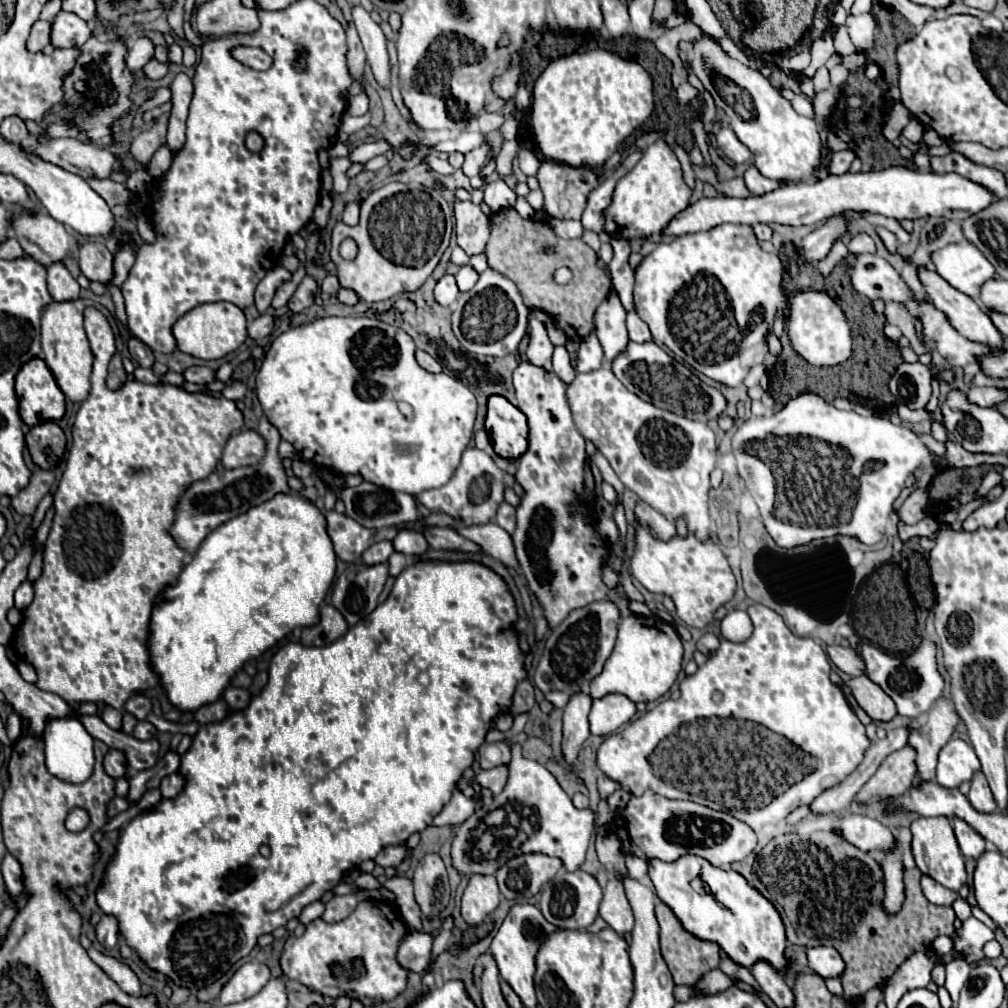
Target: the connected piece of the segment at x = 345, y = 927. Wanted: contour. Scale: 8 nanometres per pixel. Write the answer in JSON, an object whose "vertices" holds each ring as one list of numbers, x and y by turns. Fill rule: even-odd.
{"vertices":[[360,902,342,922,326,924,318,918,306,926,302,936,290,936,284,944,280,966,286,978,300,980,310,990,326,996,346,994,362,1000,366,1006,390,1002,406,988,408,972,396,962,396,948,404,934,406,928,394,904],[350,962,354,968,348,968]]}

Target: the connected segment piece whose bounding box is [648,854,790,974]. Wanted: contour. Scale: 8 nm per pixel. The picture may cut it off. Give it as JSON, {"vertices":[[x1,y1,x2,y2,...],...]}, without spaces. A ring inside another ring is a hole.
{"vertices":[[686,854,676,862,650,860,648,862,650,878,656,886,658,896,664,904,672,908,680,924,696,938,716,942,738,966,750,968,756,962,764,960,780,974,788,970,786,958,786,930,778,910,756,890,752,888,744,876,734,870,714,868,704,858],[694,878,702,878,702,882,710,888,708,894,698,894,690,882]]}

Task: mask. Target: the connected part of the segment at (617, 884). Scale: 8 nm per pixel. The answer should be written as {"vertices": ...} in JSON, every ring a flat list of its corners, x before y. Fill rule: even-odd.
{"vertices":[[610,878,608,886,604,888,604,898,600,904,600,916,620,936,628,934,634,928,634,914,632,914,630,902,626,898,624,884,616,878]]}

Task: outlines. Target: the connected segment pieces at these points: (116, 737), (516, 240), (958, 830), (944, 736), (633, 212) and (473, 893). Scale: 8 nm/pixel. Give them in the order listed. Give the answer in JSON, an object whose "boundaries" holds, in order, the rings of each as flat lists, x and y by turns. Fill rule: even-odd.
{"boundaries":[[[94,714,90,718,82,718,82,724,92,734,92,738,102,740,108,748,116,748,116,750,124,752,130,768,146,770,156,764,158,750,160,750,160,742,156,738,144,740,144,742,136,740,134,736,128,736,124,732,118,732,118,730,112,730,110,726,106,726,98,714]],[[504,208,490,216,490,240,486,244,486,258,492,270,504,274,518,286,528,308,550,314,554,324,568,338,584,338,594,330,594,312,598,304,610,294,610,280,596,266,596,252,586,242,582,242,582,238,558,238,548,222,522,218,516,208],[546,244,556,246,552,256,542,252,542,246],[560,266,566,266,572,272,572,280,568,284,558,284,554,280,554,272]],[[954,820,954,834,956,834,956,840,960,844,960,850,964,854,964,858,968,860,978,860,982,854,984,854,984,838,970,826,966,826,966,822,962,820]],[[940,698,928,720,910,734,908,742,916,750,916,776,918,782,932,782,936,778,936,762,942,746,952,738,952,732,962,722,950,698]],[[660,140,642,154,640,162,632,172,628,172,628,176,618,180,614,202,610,204,610,210,606,210,606,232,616,238,650,236,654,232,660,232,660,228,668,226,670,220,688,206,690,194,690,188,682,180,678,158,674,156,672,148]],[[474,874,462,896,464,922,468,926,482,924,484,918,498,908,498,898,500,898,500,890,498,890,496,878]]]}

